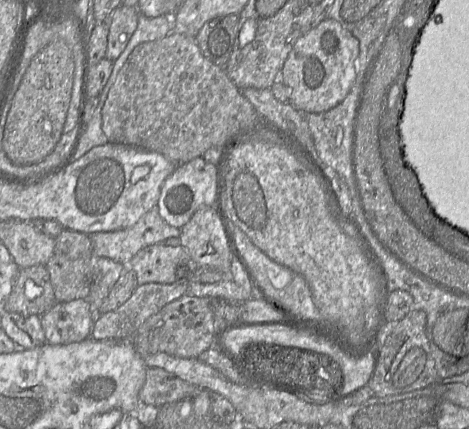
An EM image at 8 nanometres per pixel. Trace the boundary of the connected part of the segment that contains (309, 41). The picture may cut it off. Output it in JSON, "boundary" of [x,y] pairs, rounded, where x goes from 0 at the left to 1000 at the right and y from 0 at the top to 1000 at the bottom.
{"boundary":[[[691,44],[631,96],[606,147],[597,186],[616,210],[616,238],[646,266],[687,263],[716,249],[755,196],[763,128],[763,91],[721,49]]]}

